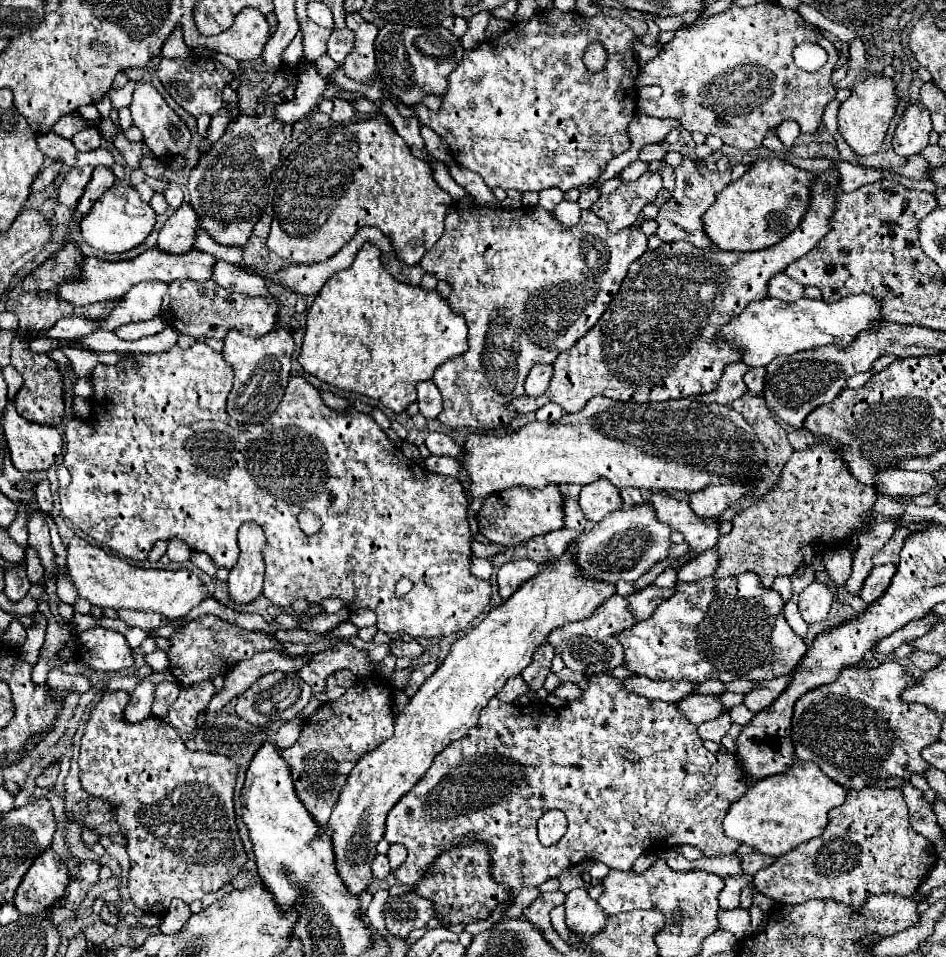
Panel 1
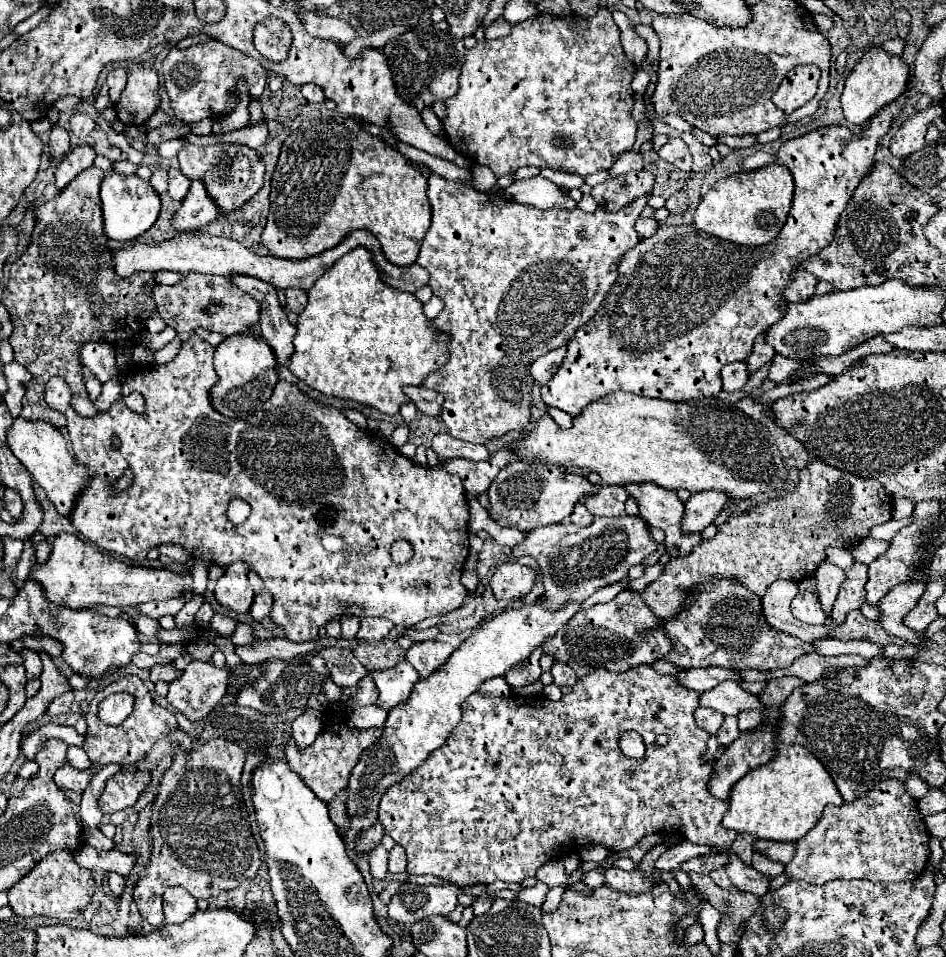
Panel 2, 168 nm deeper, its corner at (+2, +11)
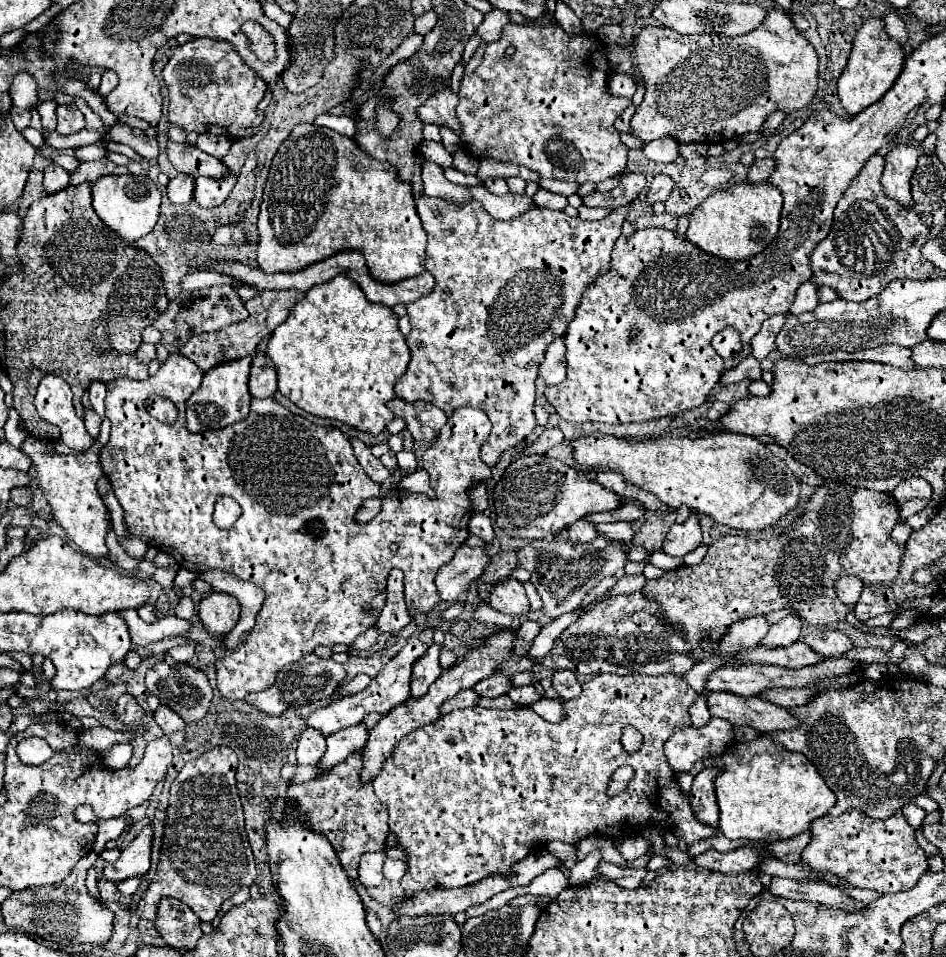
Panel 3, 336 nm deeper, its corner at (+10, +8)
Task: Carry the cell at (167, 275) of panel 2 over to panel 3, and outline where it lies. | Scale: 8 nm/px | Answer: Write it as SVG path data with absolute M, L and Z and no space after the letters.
M195 271L195 273L189 273L181 279L181 289L183 291L197 291L201 287L211 287L211 285L219 285L219 283L231 283L233 287L237 287L237 281L227 275L221 275L215 271Z

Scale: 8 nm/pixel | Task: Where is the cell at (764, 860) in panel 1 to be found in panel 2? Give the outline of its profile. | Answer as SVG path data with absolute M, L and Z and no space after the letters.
M757 840L755 850L765 854L767 858L775 858L777 862L787 864L795 856L795 842L773 842L773 840Z

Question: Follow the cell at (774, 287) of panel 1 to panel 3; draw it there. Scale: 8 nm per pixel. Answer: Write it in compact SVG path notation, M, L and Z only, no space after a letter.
M807 281L807 283L801 283L801 285L799 285L799 289L797 289L797 293L795 293L795 301L793 301L789 313L801 315L801 313L813 311L817 305L819 305L817 287L815 287L815 283Z

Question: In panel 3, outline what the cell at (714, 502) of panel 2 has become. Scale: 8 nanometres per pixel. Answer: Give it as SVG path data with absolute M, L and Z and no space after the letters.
M693 511L689 515L687 521L683 523L675 523L665 541L663 541L663 549L667 555L677 555L677 557L683 557L685 553L693 551L699 543L701 543L701 523L699 523L699 515Z

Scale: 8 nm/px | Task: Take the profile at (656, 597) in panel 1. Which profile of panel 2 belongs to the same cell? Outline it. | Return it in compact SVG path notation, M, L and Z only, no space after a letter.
M813 460L807 468L799 472L799 484L795 492L781 500L771 500L767 504L759 504L751 508L747 514L739 514L729 518L717 532L713 540L705 540L699 546L693 548L691 554L683 558L671 558L665 564L663 574L651 582L643 592L643 602L663 620L675 620L683 606L687 604L687 598L697 592L699 584L709 582L711 578L723 578L723 580L737 580L741 586L745 586L749 592L763 596L775 580L805 580L815 574L815 570L821 566L821 562L827 560L825 548L837 546L837 548L853 548L861 540L871 536L871 528L877 524L883 524L893 518L893 498L885 494L885 488L877 480L865 480L853 474L845 474L829 464L823 464L821 460Z

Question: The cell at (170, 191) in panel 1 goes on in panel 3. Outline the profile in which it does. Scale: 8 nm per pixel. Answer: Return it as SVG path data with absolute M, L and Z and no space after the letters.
M177 175L167 185L167 197L171 203L189 203L193 199L193 183L195 179L189 175Z

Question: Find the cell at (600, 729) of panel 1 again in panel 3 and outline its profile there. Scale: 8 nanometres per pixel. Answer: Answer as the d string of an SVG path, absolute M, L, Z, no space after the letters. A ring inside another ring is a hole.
M631 673L631 675L597 675L591 681L583 683L583 691L577 699L571 701L563 701L563 713L565 719L561 723L549 723L543 717L539 717L531 707L517 707L517 709L485 709L485 707L469 707L469 709L459 709L459 711L451 711L445 713L437 719L437 723L431 723L429 727L421 727L421 731L413 731L413 735L407 735L405 739L401 739L401 743L397 745L397 751L393 751L393 757L387 759L385 769L381 771L381 775L377 775L377 779L373 781L373 789L377 799L387 807L389 813L389 829L391 833L397 837L397 847L405 851L407 859L407 869L409 875L417 881L417 883L431 883L437 887L465 887L471 883L477 883L489 875L505 875L511 877L513 875L513 865L519 863L521 859L525 859L531 851L529 847L535 845L547 845L549 841L563 841L563 843L577 843L589 835L605 835L611 839L621 839L621 837L635 837L641 829L645 827L667 827L677 839L683 839L687 845L693 845L697 841L715 837L719 831L713 825L701 823L695 813L693 807L689 803L689 795L681 789L681 785L677 783L677 773L669 767L669 761L665 759L663 753L663 745L669 739L669 735L675 733L675 729L685 729L691 725L691 717L689 717L689 707L693 705L693 699L697 699L697 691L691 689L685 679L681 675L675 673L665 673L665 675L643 675L643 673ZM625 727L635 727L641 735L643 735L643 745L639 751L635 753L627 753L621 745L621 735ZM621 765L631 765L635 769L635 777L629 783L629 787L619 793L617 797L607 797L607 783L611 773L621 767Z

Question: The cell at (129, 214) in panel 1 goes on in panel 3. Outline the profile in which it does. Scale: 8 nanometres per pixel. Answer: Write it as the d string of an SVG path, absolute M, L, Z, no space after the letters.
M105 175L93 183L93 209L99 219L127 243L135 243L153 231L159 217L161 193L153 181L143 175Z

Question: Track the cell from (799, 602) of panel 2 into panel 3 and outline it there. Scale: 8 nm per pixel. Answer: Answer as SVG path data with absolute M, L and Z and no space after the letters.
M787 615L783 621L775 623L769 629L769 633L761 641L761 645L767 645L767 647L785 647L785 645L791 645L791 643L795 643L799 639L801 629L803 629L801 617L799 615Z

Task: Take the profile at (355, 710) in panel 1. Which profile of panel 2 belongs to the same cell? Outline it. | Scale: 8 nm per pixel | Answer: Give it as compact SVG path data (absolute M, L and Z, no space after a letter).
M327 710L329 722L325 724L325 728L319 732L317 740L307 748L307 750L297 750L295 742L291 740L285 754L287 754L287 762L291 766L291 770L295 774L299 774L299 778L315 792L317 798L321 798L323 802L329 802L335 794L339 794L341 790L347 788L347 780L351 776L353 766L357 764L361 752L365 748L369 748L383 732L383 728L371 728L365 732L357 732L343 722L341 714L335 714L331 710Z

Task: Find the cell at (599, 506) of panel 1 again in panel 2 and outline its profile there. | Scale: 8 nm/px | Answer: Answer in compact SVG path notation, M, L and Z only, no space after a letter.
M599 484L597 494L585 498L585 506L593 516L621 516L625 512L625 500L629 498L623 486Z

